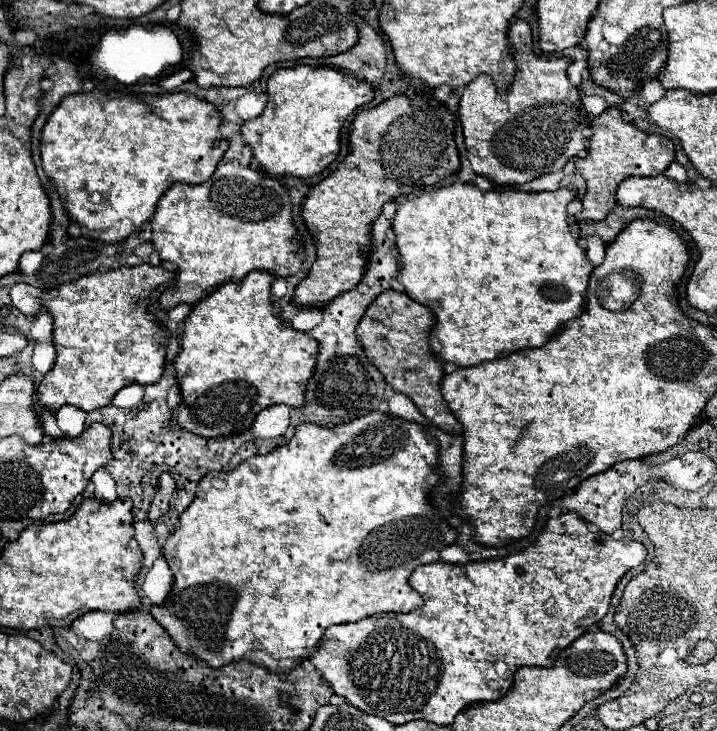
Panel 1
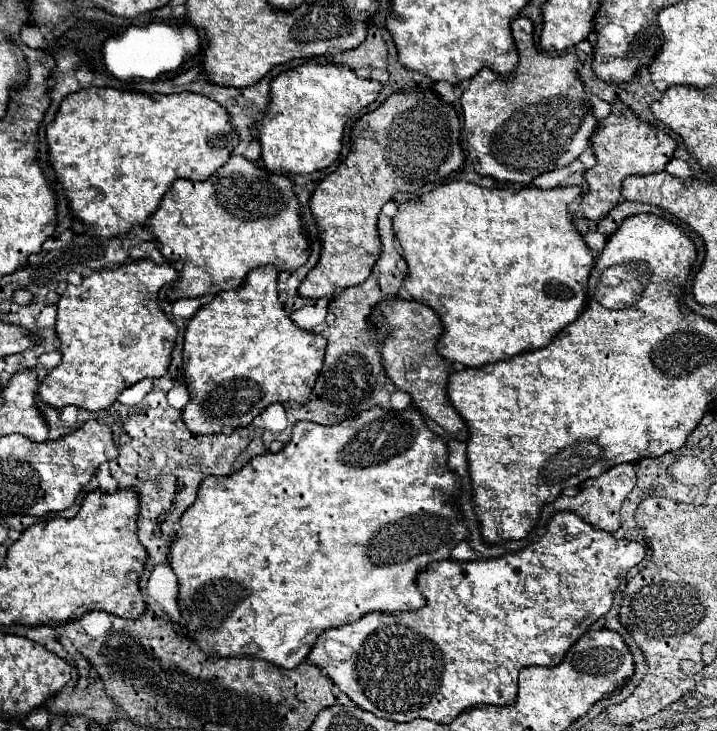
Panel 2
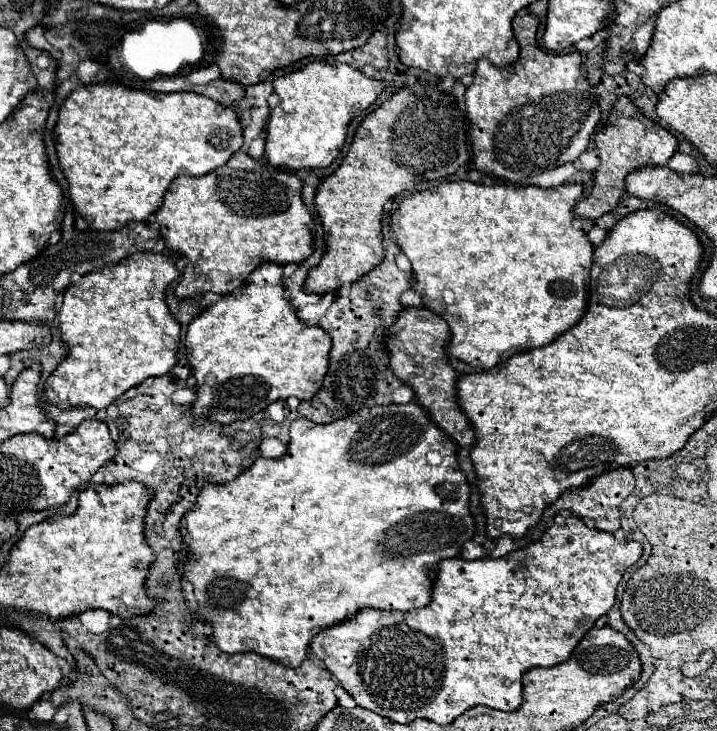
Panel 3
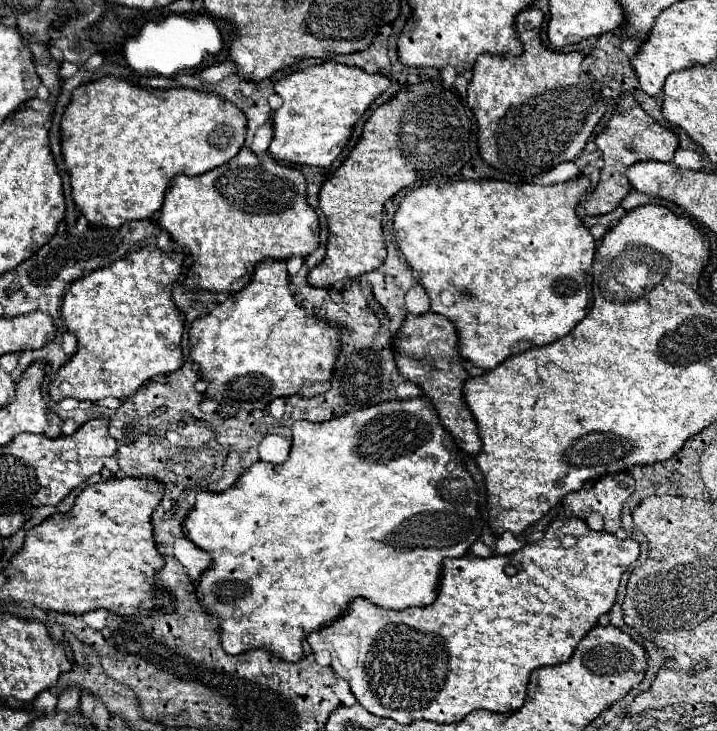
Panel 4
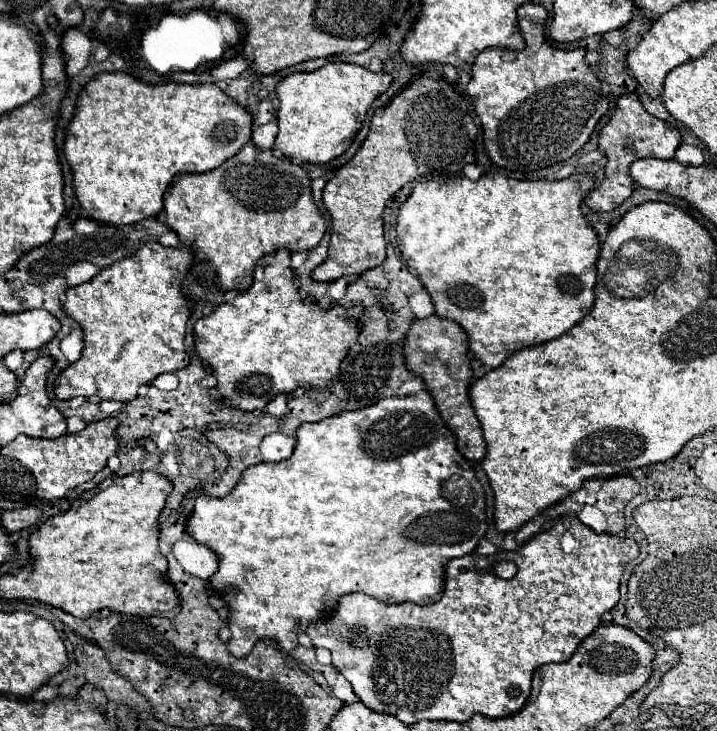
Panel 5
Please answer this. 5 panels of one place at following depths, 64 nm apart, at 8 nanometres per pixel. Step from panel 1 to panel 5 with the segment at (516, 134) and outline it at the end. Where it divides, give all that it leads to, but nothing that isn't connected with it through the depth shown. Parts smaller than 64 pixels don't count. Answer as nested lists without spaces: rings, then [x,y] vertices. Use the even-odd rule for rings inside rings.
[[[526,2],[518,10],[520,32],[526,42],[526,48],[524,50],[486,48],[482,54],[478,54],[476,62],[472,64],[472,80],[468,84],[468,94],[482,120],[486,152],[492,158],[492,162],[512,172],[542,170],[568,160],[588,142],[598,120],[608,110],[608,100],[602,94],[600,80],[596,78],[592,68],[584,62],[586,50],[584,48],[560,50],[548,44],[544,36],[546,18],[548,12],[544,6]]]

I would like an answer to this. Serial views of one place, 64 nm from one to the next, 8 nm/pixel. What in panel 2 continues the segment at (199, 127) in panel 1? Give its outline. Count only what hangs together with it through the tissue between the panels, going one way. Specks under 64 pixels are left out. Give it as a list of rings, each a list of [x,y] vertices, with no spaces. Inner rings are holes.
[[[82,88],[70,96],[66,96],[60,104],[60,110],[54,118],[54,122],[46,128],[46,138],[48,138],[48,146],[50,146],[50,162],[56,170],[58,180],[62,182],[66,196],[70,200],[72,212],[76,214],[78,220],[82,220],[84,224],[92,226],[96,236],[104,236],[104,238],[114,238],[120,232],[128,232],[134,224],[144,224],[146,218],[150,214],[156,212],[156,208],[162,202],[162,196],[166,194],[166,190],[172,186],[172,182],[176,178],[188,178],[188,180],[206,180],[208,176],[212,176],[222,164],[228,162],[232,150],[238,146],[240,138],[230,122],[230,116],[226,112],[224,106],[220,106],[218,102],[202,96],[202,94],[194,94],[194,92],[180,92],[180,94],[142,94],[142,92],[122,92],[116,88]]]

